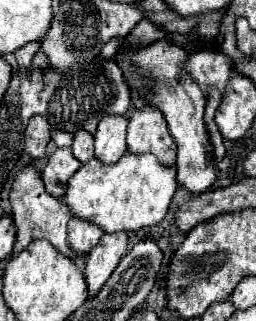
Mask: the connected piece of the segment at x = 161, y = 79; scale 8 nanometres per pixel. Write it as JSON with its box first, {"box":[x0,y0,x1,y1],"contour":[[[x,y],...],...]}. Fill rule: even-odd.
{"box":[116,19,218,194],"contour":[[[148,19],[141,20],[125,40],[124,38],[120,40],[120,48],[116,52],[116,62],[120,64],[120,68],[128,80],[128,86],[132,90],[136,90],[138,94],[154,96],[154,98],[150,98],[150,102],[158,110],[162,110],[162,114],[166,116],[170,136],[174,138],[174,142],[178,146],[178,158],[176,158],[178,182],[192,194],[204,194],[214,186],[218,176],[216,176],[216,156],[212,152],[210,134],[208,134],[208,128],[204,122],[206,96],[198,88],[198,84],[190,78],[190,74],[186,72],[186,66],[184,66],[188,53],[195,52],[197,47],[187,43],[187,35],[172,33],[171,38],[175,44],[172,44],[170,40],[162,40],[166,35],[167,31],[162,27],[159,28],[154,22]]]}

